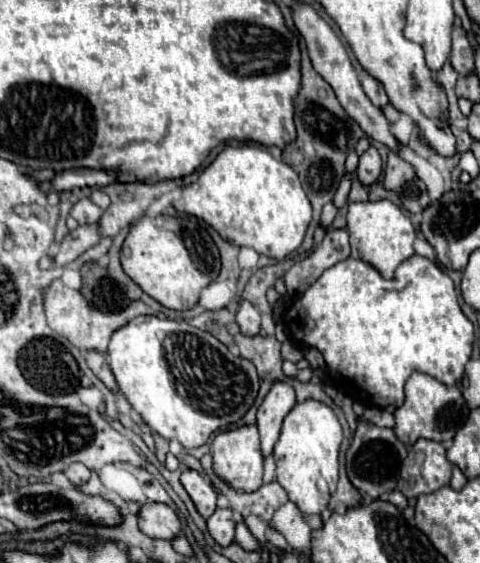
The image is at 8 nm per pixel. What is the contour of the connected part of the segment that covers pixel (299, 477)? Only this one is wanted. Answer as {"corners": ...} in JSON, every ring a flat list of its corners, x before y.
{"corners":[[313,399,297,403,283,421,281,437,275,443,275,479,285,489,289,501,297,503,303,515,321,513,323,499,329,499,337,487,339,475,339,445,343,439,341,425,335,413]]}

